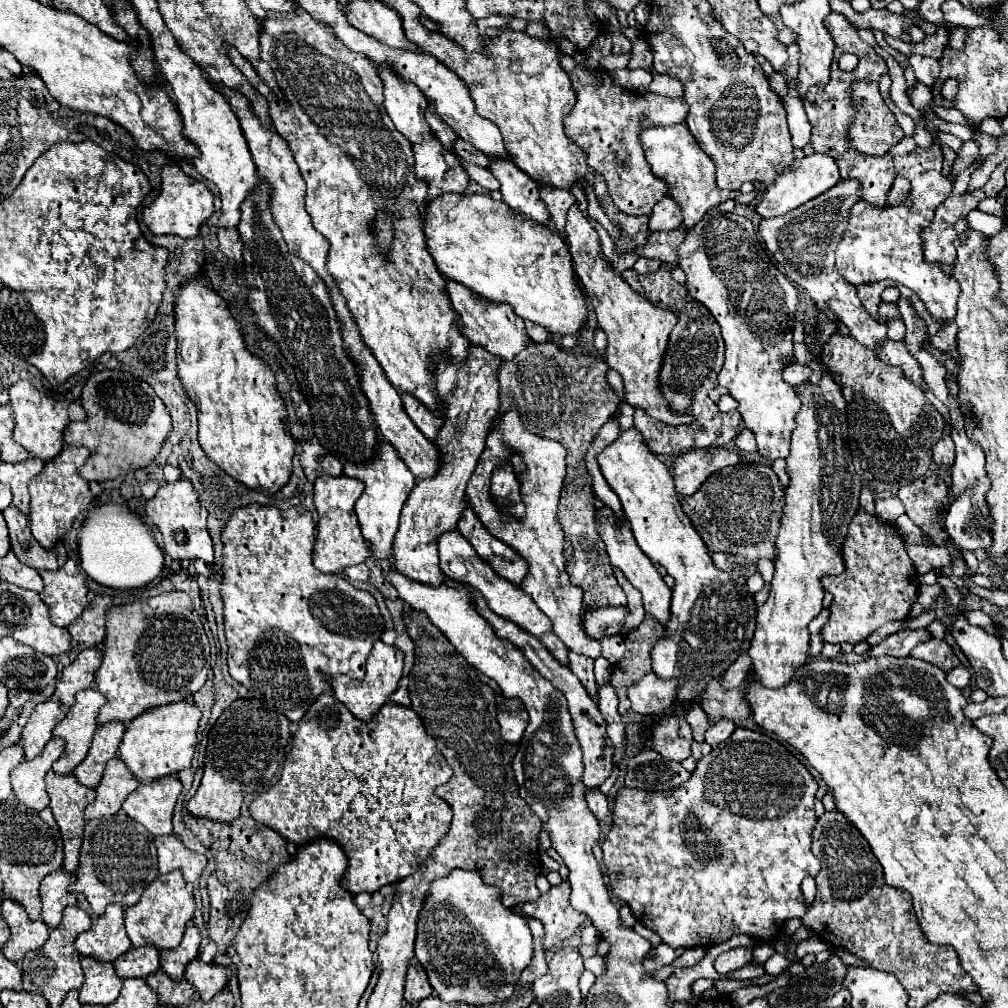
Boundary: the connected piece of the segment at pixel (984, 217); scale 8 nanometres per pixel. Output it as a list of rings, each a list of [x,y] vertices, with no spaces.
[[[972,210],[966,218],[968,218],[968,224],[974,226],[974,230],[978,230],[986,236],[1000,234],[1000,230],[1004,230],[1004,226],[1006,226],[1006,218],[990,216],[990,214],[984,214],[980,210]]]

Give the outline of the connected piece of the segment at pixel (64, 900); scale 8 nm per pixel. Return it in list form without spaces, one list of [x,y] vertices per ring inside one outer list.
[[[64,870],[50,872],[42,884],[40,884],[40,898],[42,898],[42,920],[48,928],[56,928],[60,924],[62,912],[70,904],[84,904],[84,896],[70,890],[70,884],[74,882],[74,874],[68,874]]]

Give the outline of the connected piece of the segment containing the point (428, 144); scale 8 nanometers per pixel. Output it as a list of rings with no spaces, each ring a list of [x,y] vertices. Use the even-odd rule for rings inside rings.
[[[378,66],[378,74],[380,74],[380,80],[384,82],[384,110],[392,118],[398,132],[402,132],[412,142],[414,158],[416,158],[416,176],[428,182],[426,200],[432,200],[444,192],[462,194],[468,186],[468,174],[460,166],[456,156],[452,152],[444,150],[440,140],[434,134],[430,134],[430,128],[424,120],[424,112],[428,106],[428,100],[424,98],[424,94],[420,94],[420,90],[416,90],[416,86],[412,86],[412,82],[400,82],[400,78],[396,78],[396,74],[392,74],[392,70],[388,70],[386,66]]]

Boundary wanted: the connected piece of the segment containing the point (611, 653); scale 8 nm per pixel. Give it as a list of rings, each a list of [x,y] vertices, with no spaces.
[[[620,634],[604,638],[600,644],[602,644],[602,656],[610,664],[616,664],[622,658],[622,654],[624,654],[624,638]]]

